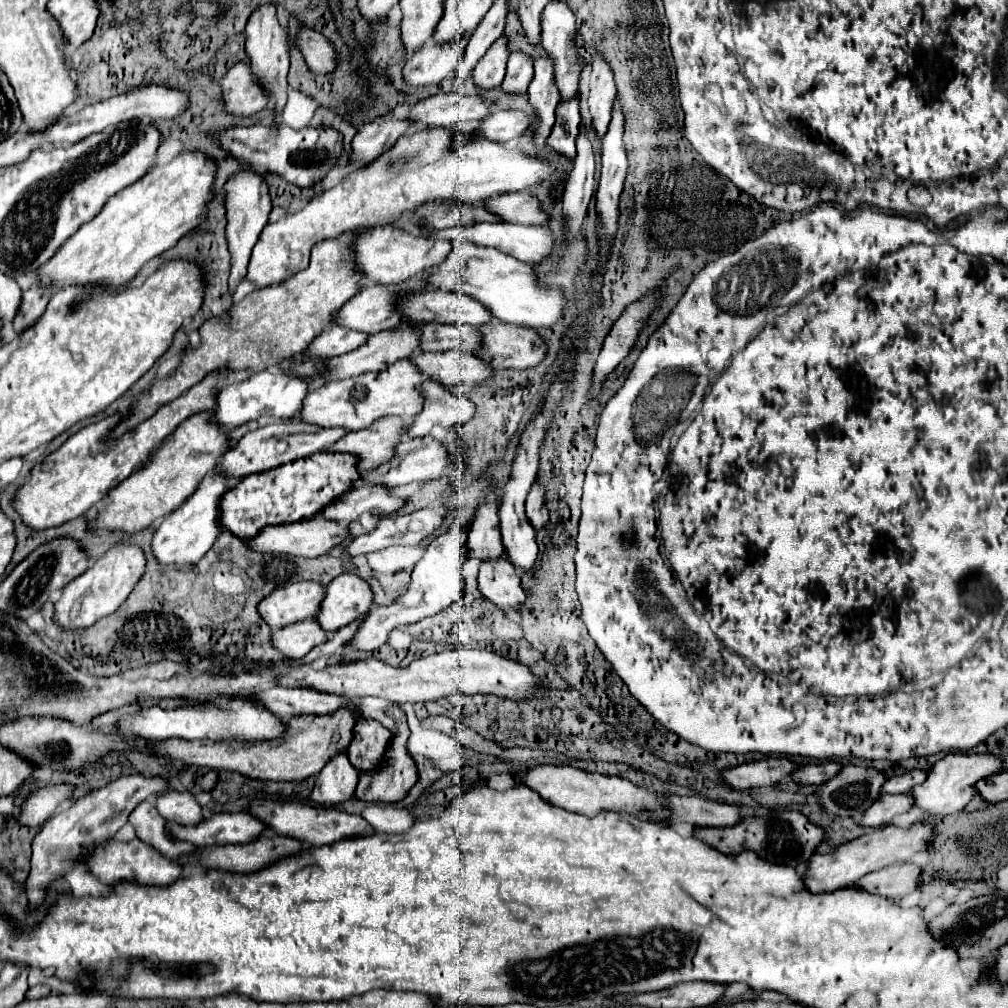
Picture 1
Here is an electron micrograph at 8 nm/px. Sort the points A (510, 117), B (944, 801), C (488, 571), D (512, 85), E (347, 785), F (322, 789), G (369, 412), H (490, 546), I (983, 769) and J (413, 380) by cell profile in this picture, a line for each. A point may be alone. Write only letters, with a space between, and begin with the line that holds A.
A
B I
C
D
E F
G J
H

